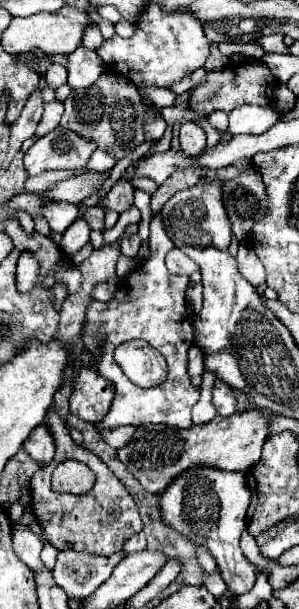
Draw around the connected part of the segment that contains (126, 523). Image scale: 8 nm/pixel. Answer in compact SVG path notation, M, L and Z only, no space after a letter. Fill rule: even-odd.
M49 409L45 415L45 427L51 431L55 439L55 457L51 465L41 467L33 477L31 477L31 509L43 527L49 543L57 547L59 551L73 549L73 551L85 551L85 553L95 553L95 555L113 555L121 551L123 543L133 535L143 529L143 521L139 517L137 505L129 489L115 477L115 473L109 471L109 467L99 461L93 453L87 453L87 449L77 447L69 435L69 429L65 427L65 421L57 415L55 409ZM65 459L75 459L85 463L93 473L95 473L95 485L89 489L85 495L61 495L51 489L51 473L53 469L65 461Z

